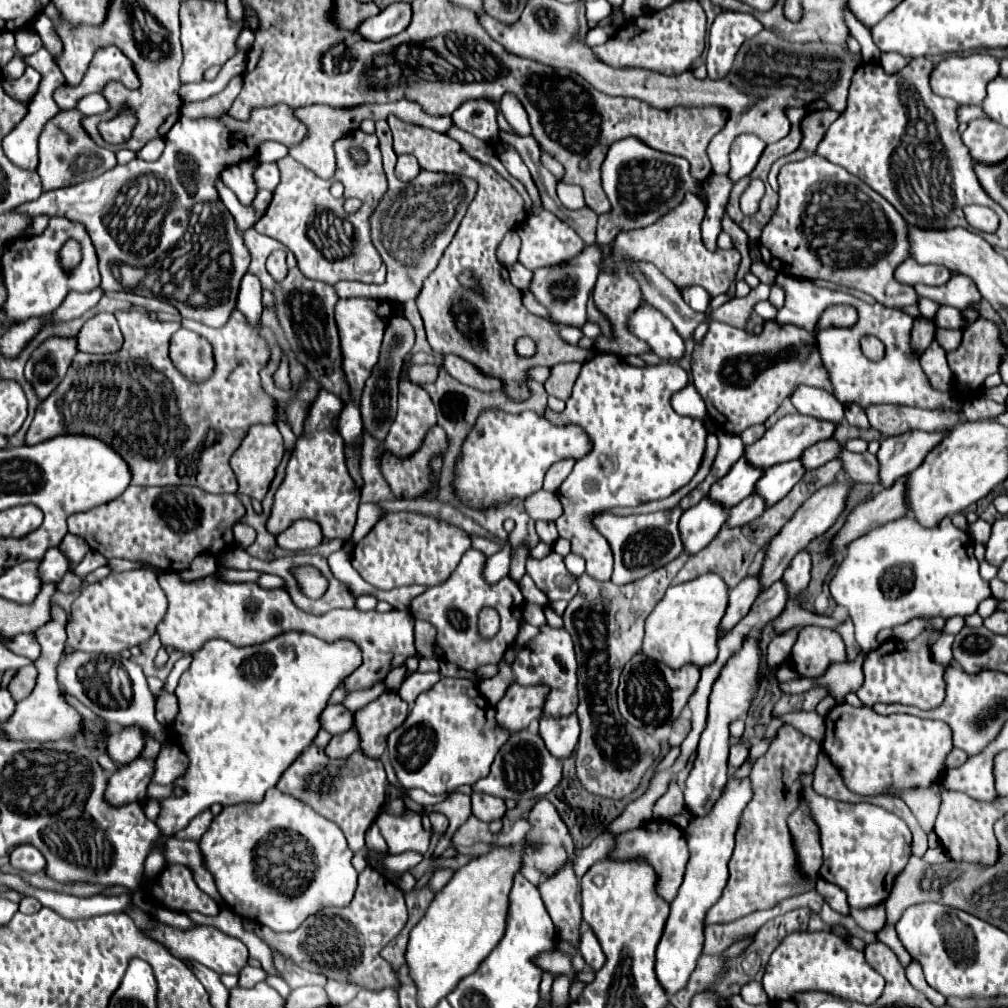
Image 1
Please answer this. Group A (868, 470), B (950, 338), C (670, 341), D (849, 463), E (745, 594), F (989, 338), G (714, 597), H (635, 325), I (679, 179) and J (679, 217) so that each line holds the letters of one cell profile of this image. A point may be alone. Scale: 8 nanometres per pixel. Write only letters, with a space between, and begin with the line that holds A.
A D
B
C H
E
F
G
I
J

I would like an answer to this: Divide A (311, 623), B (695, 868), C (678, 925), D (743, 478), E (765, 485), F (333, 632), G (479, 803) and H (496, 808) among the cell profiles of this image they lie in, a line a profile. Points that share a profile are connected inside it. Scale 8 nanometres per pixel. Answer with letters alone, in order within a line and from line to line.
A F
B C
D
E
G H

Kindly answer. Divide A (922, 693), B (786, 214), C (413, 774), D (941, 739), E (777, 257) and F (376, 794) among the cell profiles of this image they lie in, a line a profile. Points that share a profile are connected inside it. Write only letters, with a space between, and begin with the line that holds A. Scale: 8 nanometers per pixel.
A
B E
C
D
F

